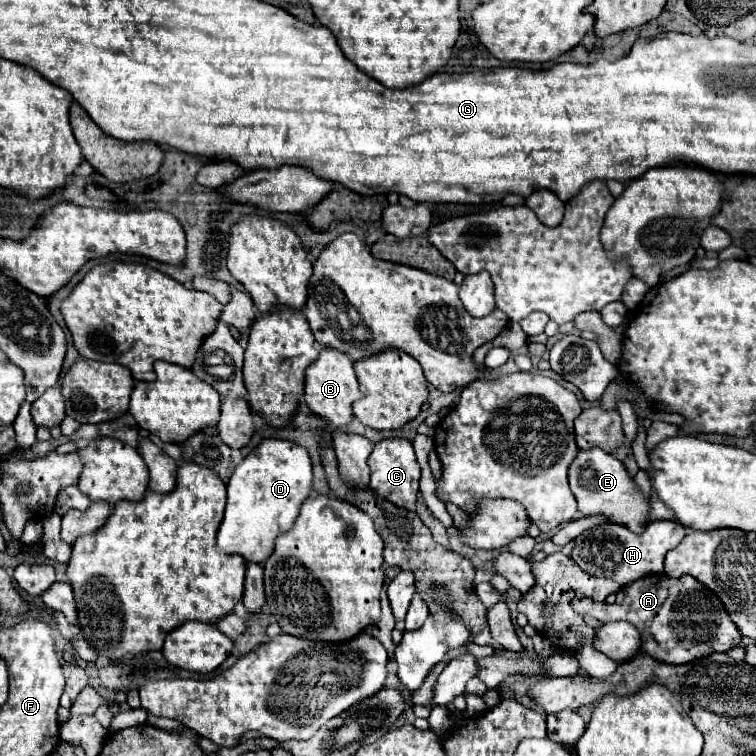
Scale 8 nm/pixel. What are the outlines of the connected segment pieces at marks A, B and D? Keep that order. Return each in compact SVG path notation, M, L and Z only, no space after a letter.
M653 574L629 584L629 590L627 586L621 588L619 598L613 604L583 598L575 600L571 606L577 614L591 616L601 622L631 622L641 632L641 650L667 664L687 664L713 652L727 652L741 642L741 634L731 622L723 604L693 576L669 578L665 574Z
M321 348L319 358L305 372L305 404L309 406L309 410L315 416L329 422L333 428L343 428L351 422L351 418L353 418L351 406L359 398L361 398L361 390L359 390L359 382L355 378L351 358L347 358L347 354L343 354L339 350Z
M263 440L233 472L229 484L227 484L227 508L225 518L221 522L221 528L217 532L217 546L225 554L239 554L245 558L245 562L263 564L271 554L275 546L275 538L279 534L285 534L291 530L301 504L311 494L313 486L313 472L311 472L311 460L307 450L301 446L295 446L287 440Z

